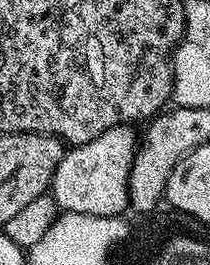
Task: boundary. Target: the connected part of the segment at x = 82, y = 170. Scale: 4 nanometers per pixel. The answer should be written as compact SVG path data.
M129 124L104 130L92 142L71 147L56 166L50 183L49 195L62 212L92 214L93 216L122 216L130 203L130 167L138 147L139 137Z

